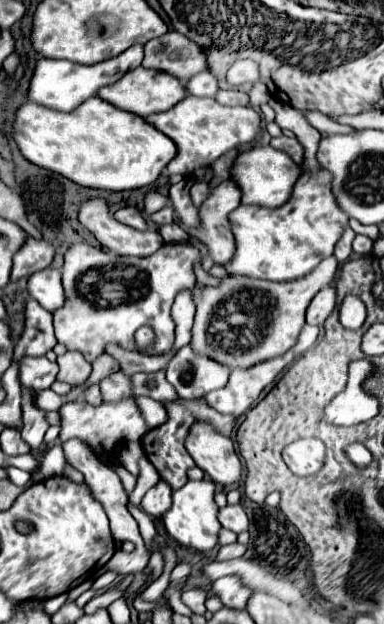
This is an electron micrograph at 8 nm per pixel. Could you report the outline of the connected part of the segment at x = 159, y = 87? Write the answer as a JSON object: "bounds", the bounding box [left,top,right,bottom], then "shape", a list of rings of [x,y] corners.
{"bounds":[96,67,186,117],"shape":[[[136,67],[136,69],[128,71],[116,83],[112,83],[108,87],[102,87],[96,95],[100,99],[108,101],[110,105],[116,105],[116,107],[120,107],[124,111],[130,111],[130,113],[136,113],[140,117],[146,117],[146,115],[154,115],[154,113],[172,109],[180,99],[186,97],[186,91],[184,91],[184,83],[180,79],[168,75],[168,73],[160,73],[160,71],[154,71],[154,69]]]}

